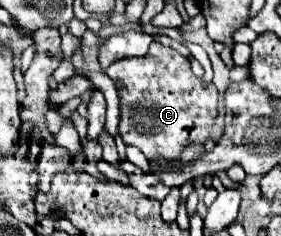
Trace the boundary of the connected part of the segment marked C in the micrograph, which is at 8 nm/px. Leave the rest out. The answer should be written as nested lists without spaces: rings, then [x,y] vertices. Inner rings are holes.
[[[152,42],[146,56],[118,60],[108,68],[106,74],[120,82],[118,134],[124,144],[140,148],[150,162],[178,162],[184,146],[190,142],[204,144],[212,138],[220,102],[218,90],[214,84],[206,84],[204,80],[196,78],[190,70],[188,58],[184,58],[178,50]],[[142,100],[148,100],[148,108],[130,110]]]

